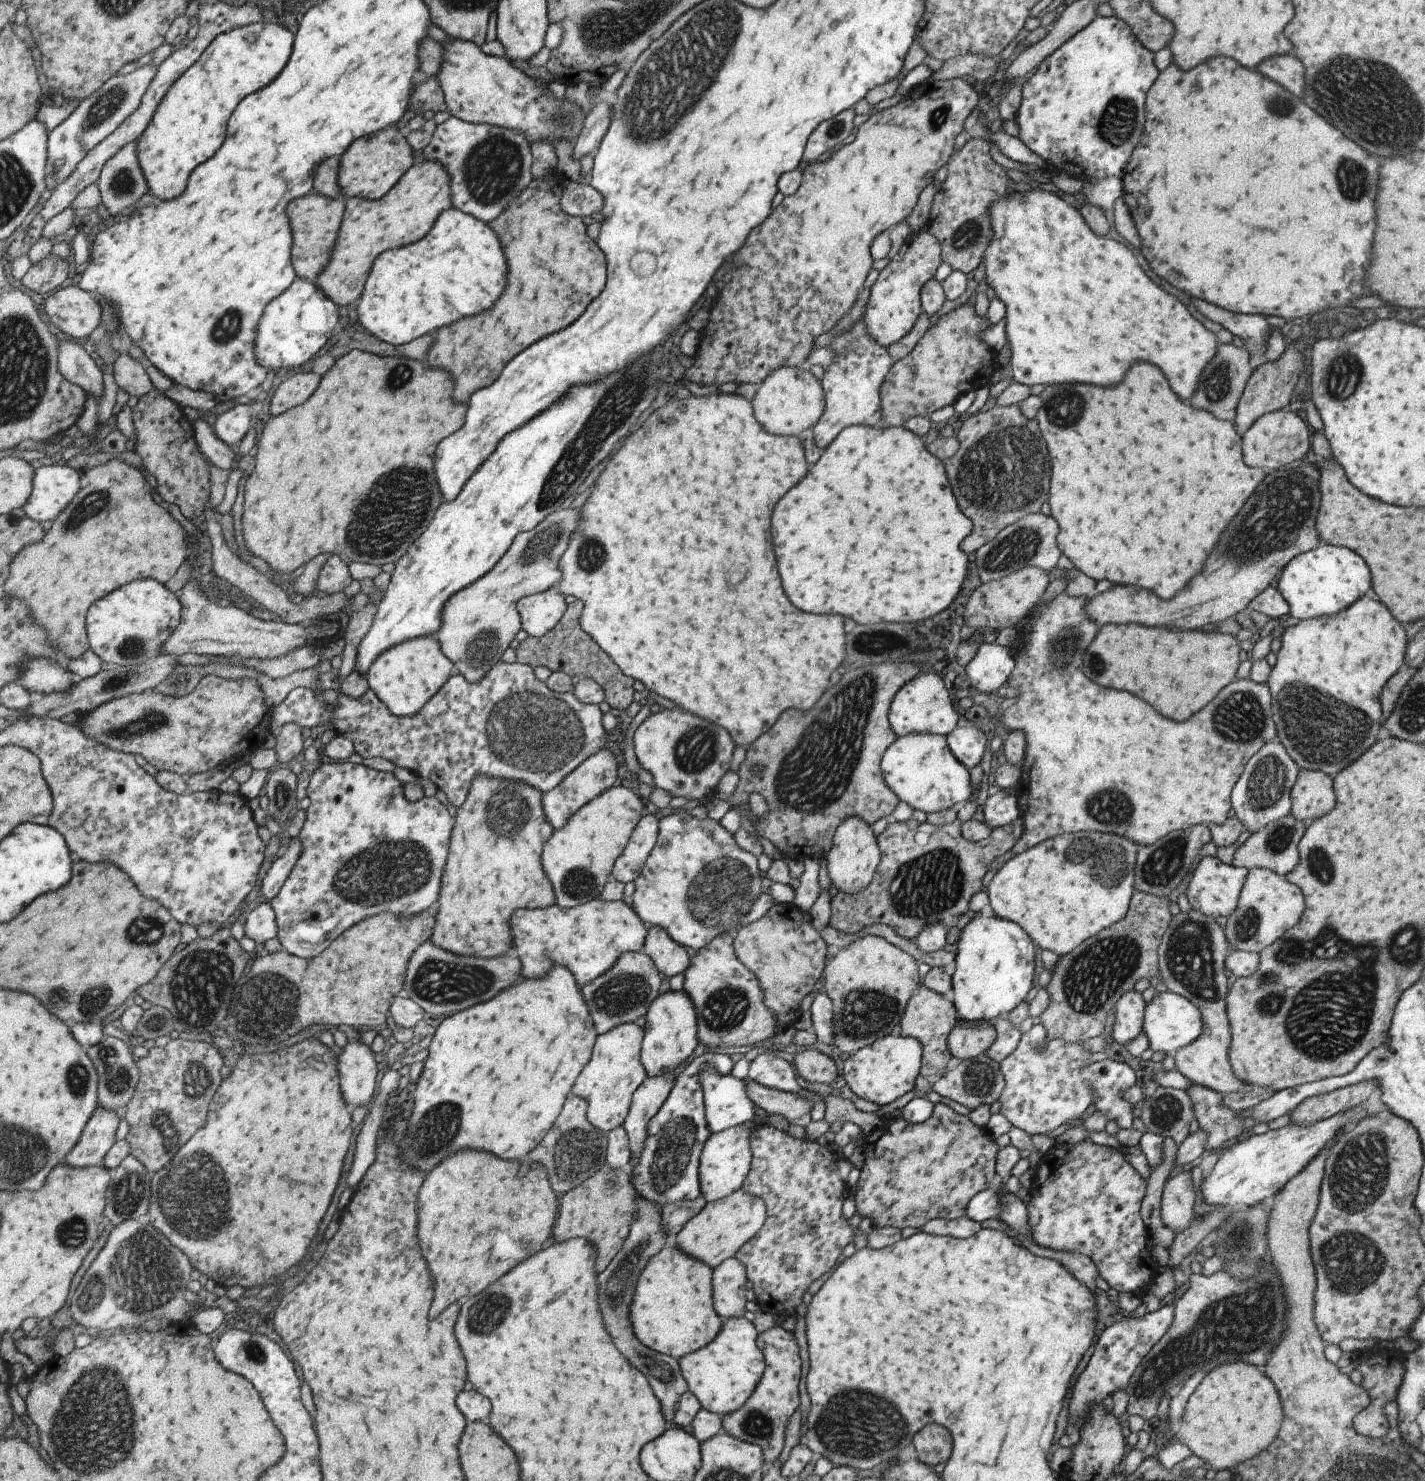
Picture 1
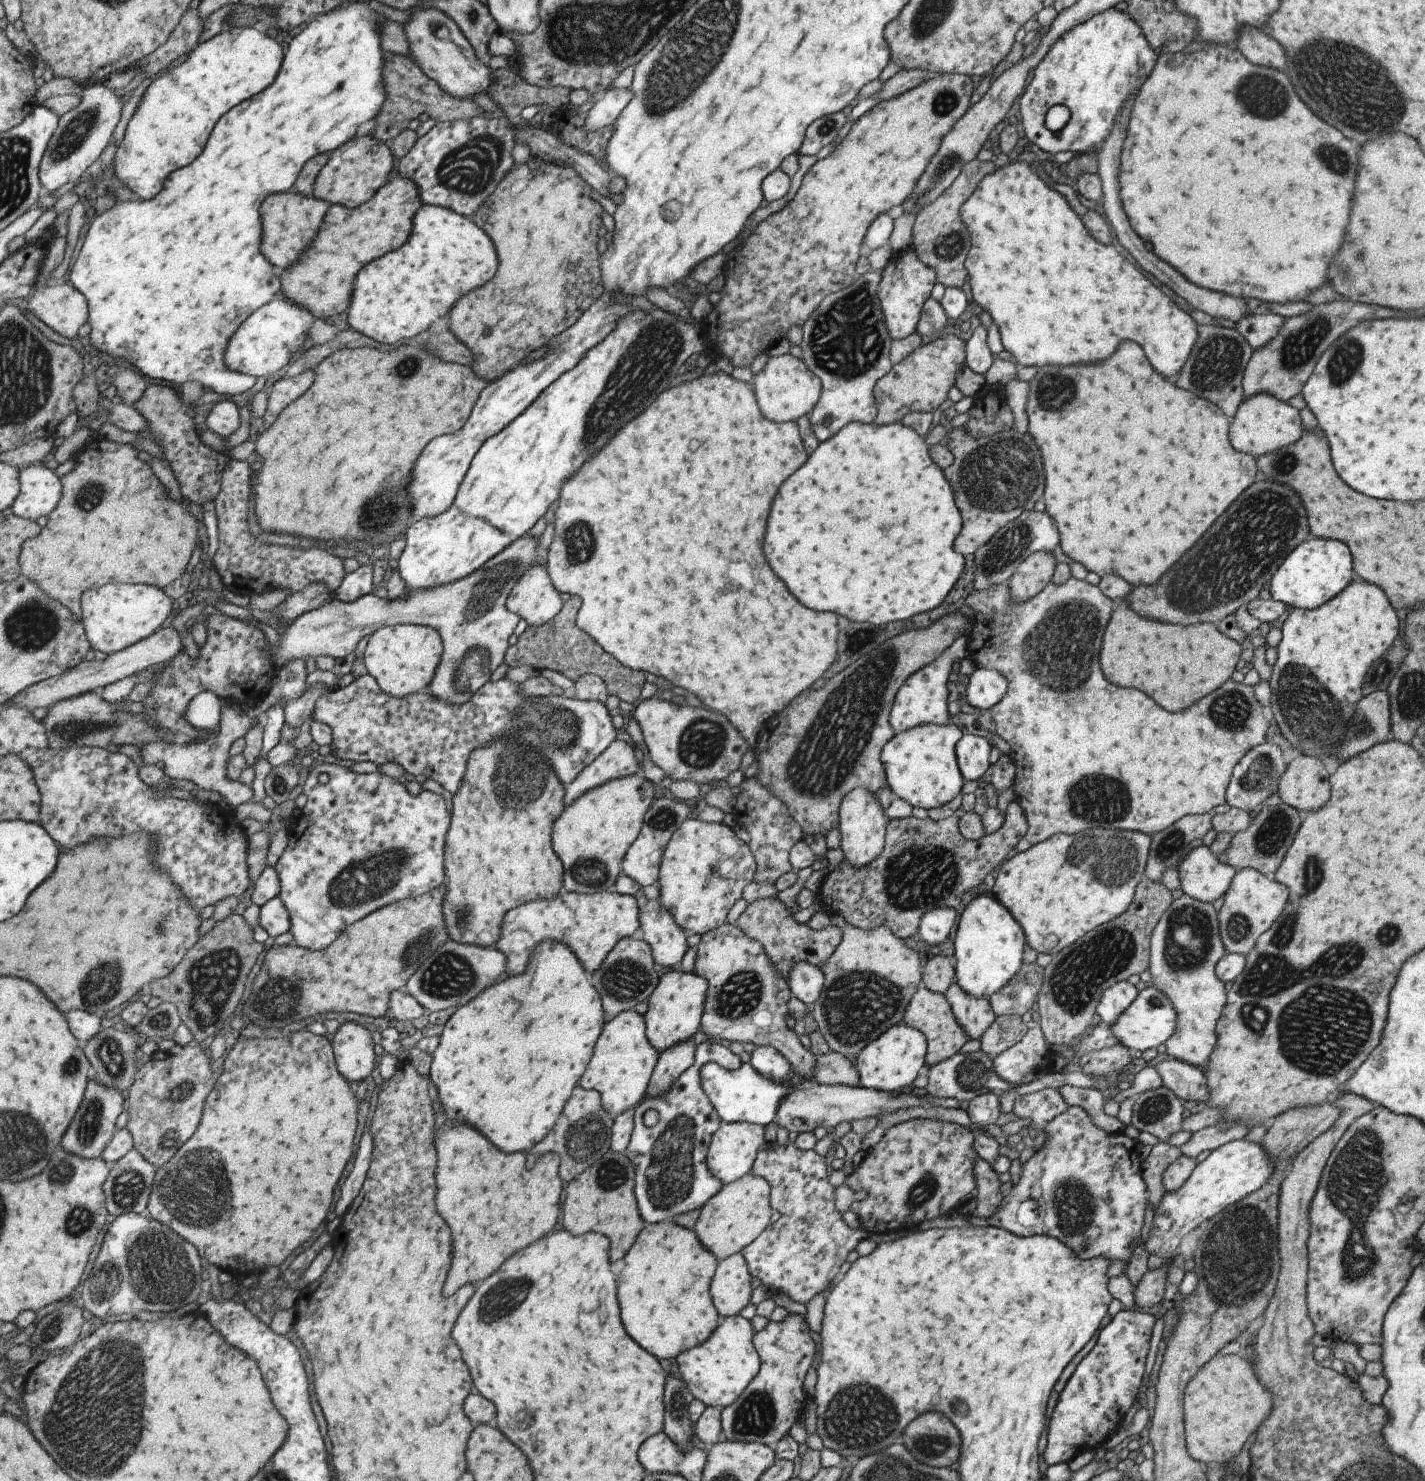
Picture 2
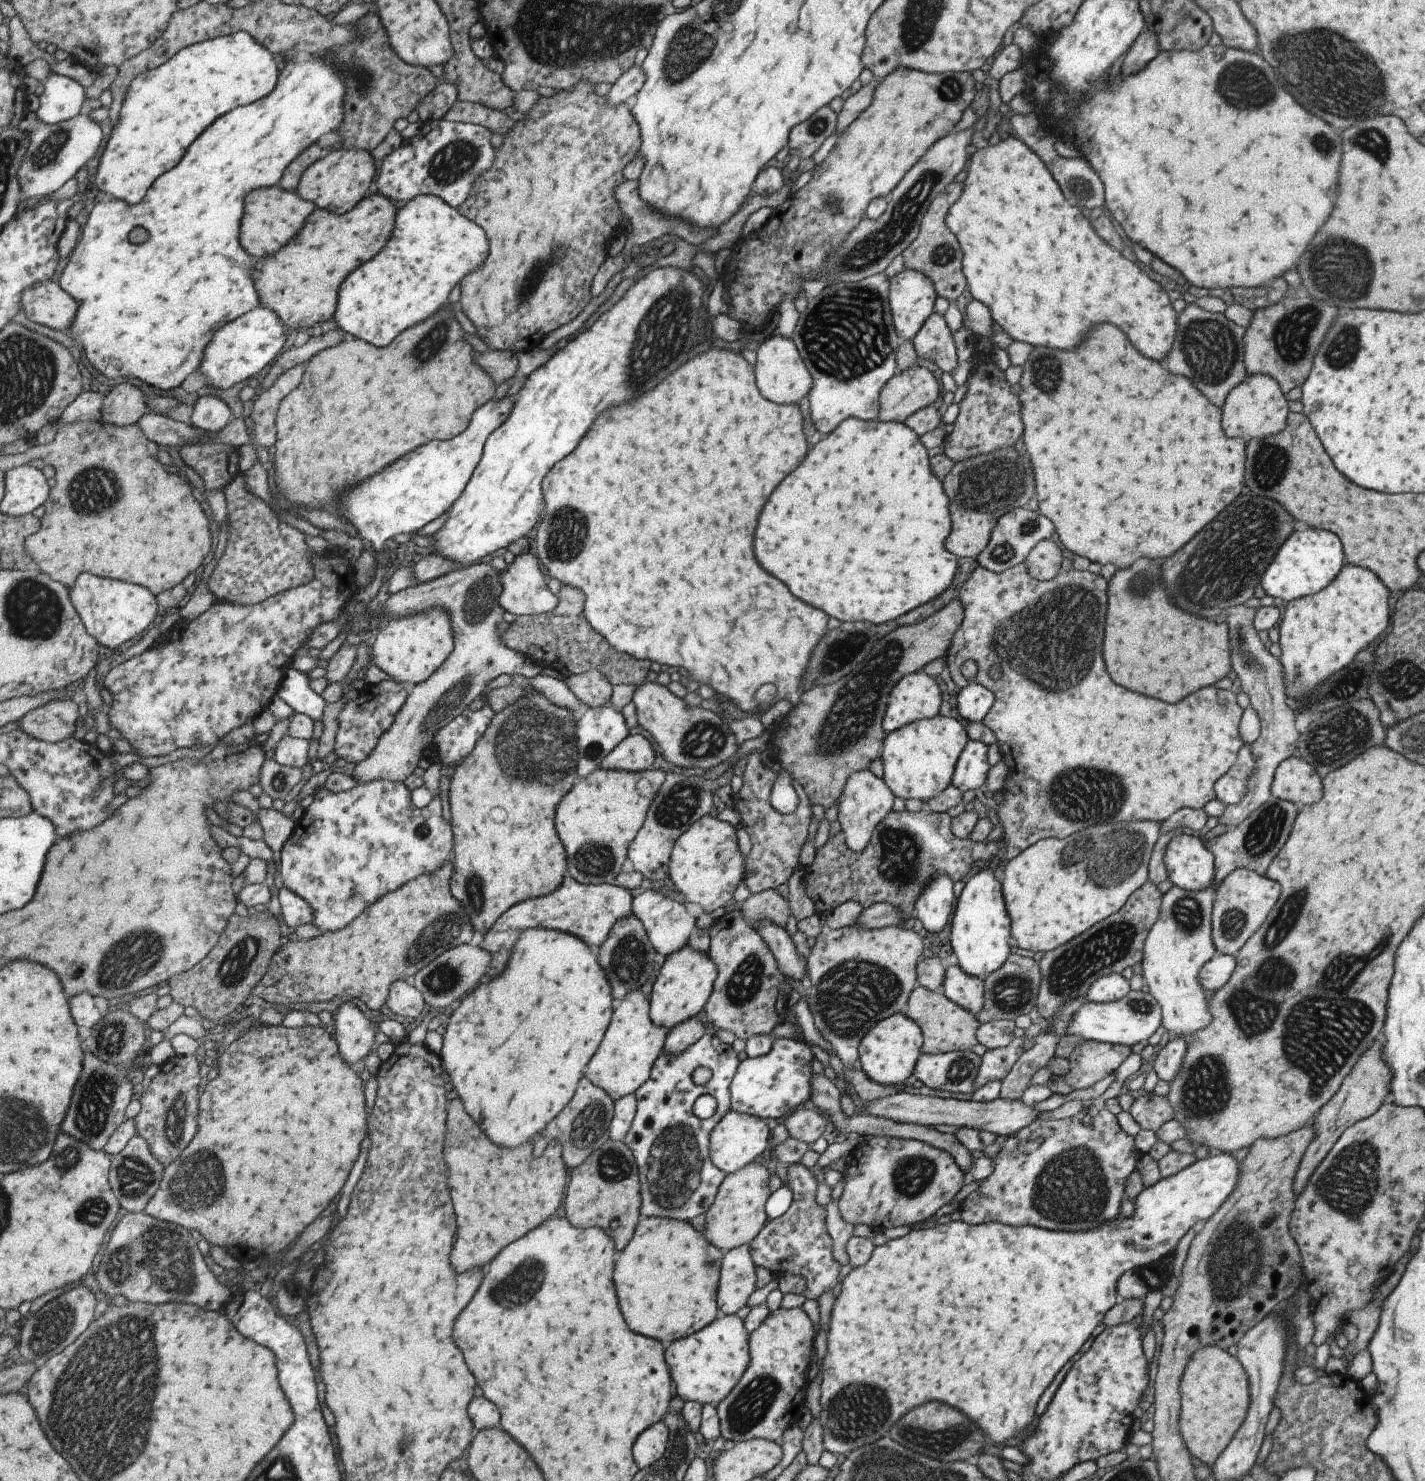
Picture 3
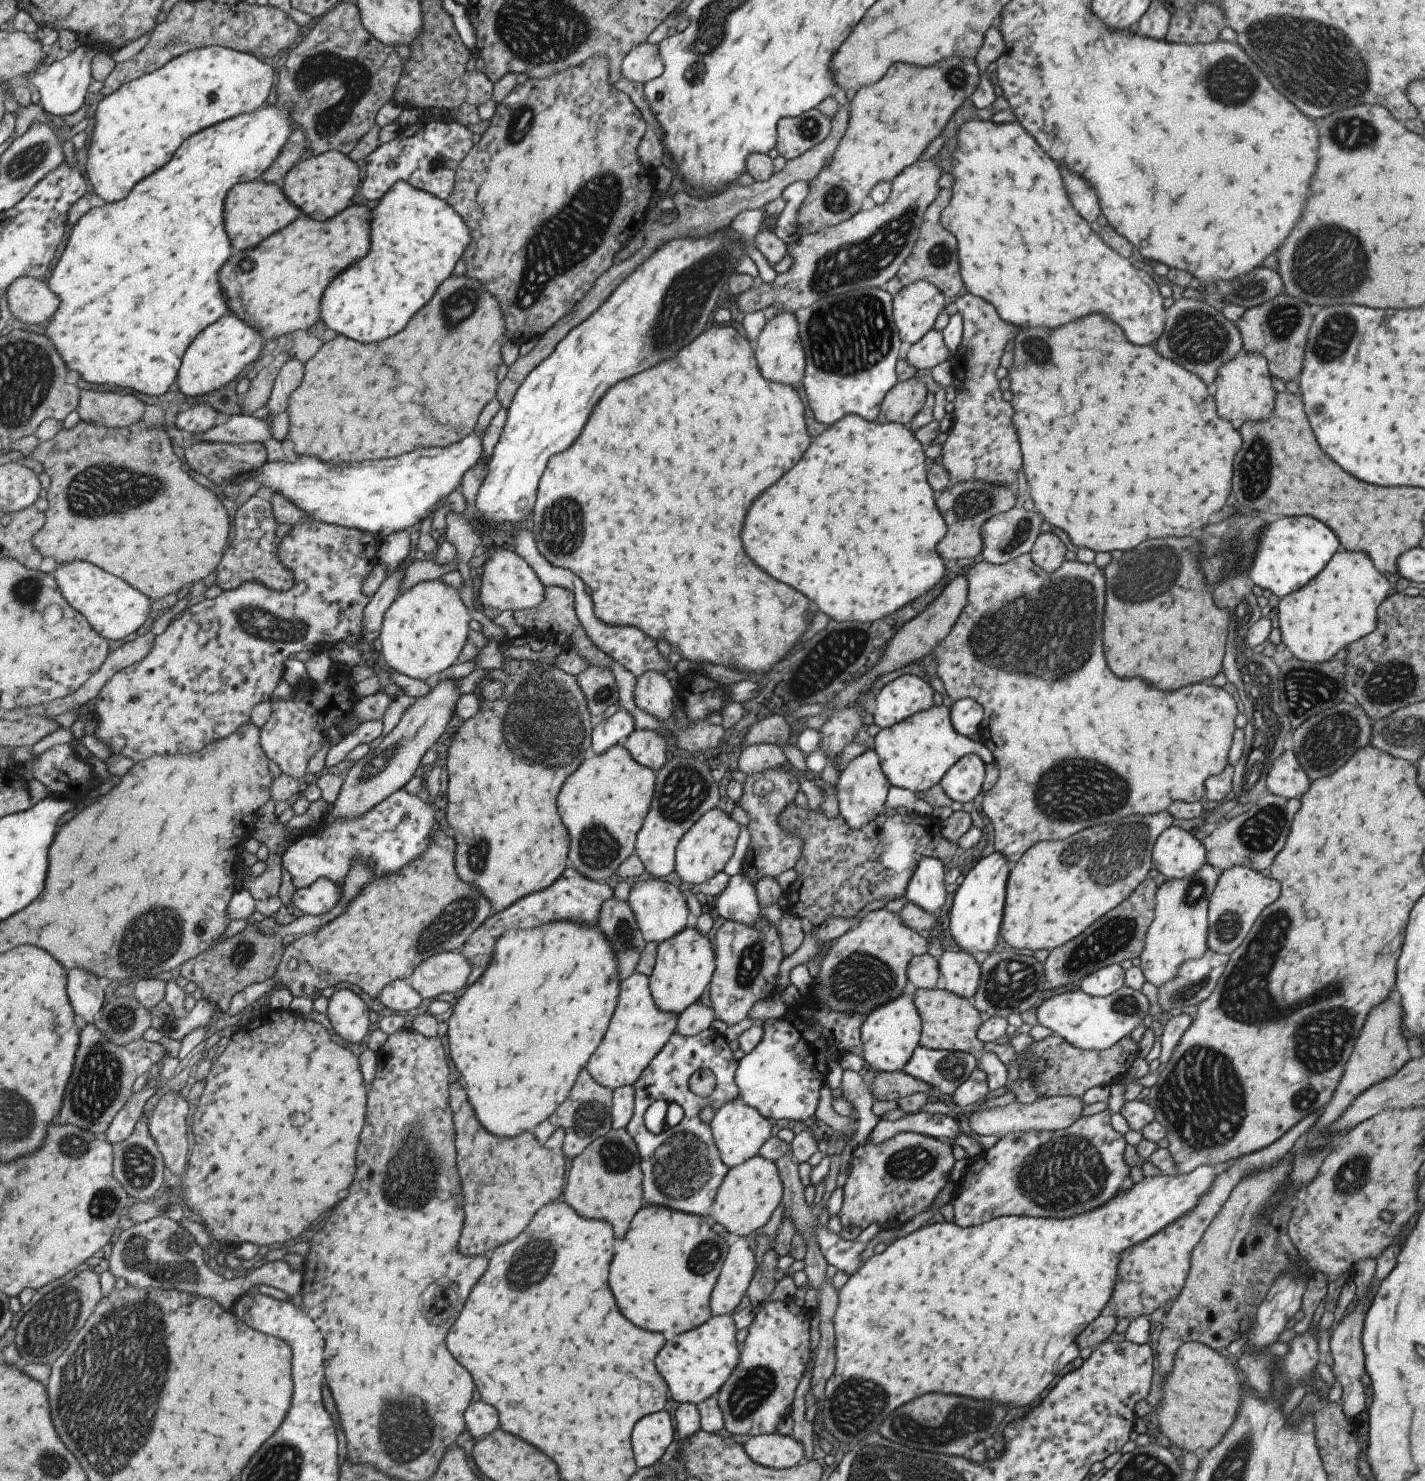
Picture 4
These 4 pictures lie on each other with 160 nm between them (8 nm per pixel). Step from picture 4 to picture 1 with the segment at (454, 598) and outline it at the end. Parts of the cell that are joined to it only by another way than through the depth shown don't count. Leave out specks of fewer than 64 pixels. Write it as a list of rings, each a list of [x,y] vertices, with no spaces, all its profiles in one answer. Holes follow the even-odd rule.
[[[423,636],[389,648],[379,660],[373,662],[368,680],[370,689],[387,704],[391,714],[407,718],[423,710],[423,706],[446,685],[453,670],[454,663],[442,654],[441,644],[435,637]]]

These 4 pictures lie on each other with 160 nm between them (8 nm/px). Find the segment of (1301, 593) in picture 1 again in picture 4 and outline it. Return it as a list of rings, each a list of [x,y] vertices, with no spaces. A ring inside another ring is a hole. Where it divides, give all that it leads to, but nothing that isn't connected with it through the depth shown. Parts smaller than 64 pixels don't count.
[[[1277,518],[1273,522],[1265,523],[1259,531],[1257,546],[1248,568],[1248,580],[1262,589],[1267,588],[1277,598],[1283,598],[1306,585],[1327,564],[1337,546],[1339,542],[1333,532],[1315,518]]]

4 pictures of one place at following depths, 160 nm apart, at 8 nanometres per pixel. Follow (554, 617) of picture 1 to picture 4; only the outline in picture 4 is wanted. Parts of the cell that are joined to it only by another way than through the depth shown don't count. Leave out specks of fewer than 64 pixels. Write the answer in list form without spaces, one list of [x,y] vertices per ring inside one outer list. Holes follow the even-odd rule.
[[[503,547],[488,549],[490,557],[481,567],[480,592],[476,597],[481,606],[491,606],[497,610],[517,610],[537,606],[544,595],[544,585],[519,555]]]

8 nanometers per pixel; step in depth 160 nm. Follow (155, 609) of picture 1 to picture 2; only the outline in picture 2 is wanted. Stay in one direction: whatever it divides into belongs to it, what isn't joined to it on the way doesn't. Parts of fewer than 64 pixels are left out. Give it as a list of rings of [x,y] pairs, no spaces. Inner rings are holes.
[[[107,584],[87,590],[82,600],[82,621],[93,650],[110,655],[150,637],[168,624],[167,618],[175,610],[173,601],[163,590],[145,584]]]

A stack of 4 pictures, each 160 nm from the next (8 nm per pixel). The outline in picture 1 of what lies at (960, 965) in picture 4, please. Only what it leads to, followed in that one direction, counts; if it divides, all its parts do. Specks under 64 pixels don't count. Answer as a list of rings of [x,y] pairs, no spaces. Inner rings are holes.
[[[960,1019],[951,1028],[946,1044],[951,1057],[963,1060],[973,1060],[975,1056],[985,1053],[996,1038],[991,1025],[970,1025]]]

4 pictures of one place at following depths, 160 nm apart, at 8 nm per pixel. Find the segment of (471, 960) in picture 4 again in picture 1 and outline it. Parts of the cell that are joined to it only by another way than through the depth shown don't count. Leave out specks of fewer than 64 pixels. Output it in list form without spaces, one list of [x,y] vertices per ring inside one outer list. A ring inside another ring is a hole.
[[[597,897],[571,908],[561,908],[554,903],[547,908],[515,910],[509,918],[509,928],[513,948],[517,936],[521,976],[539,978],[539,974],[545,974],[551,966],[563,966],[571,970],[580,987],[609,970],[621,954],[640,951],[648,929],[631,910],[627,900],[603,902]]]

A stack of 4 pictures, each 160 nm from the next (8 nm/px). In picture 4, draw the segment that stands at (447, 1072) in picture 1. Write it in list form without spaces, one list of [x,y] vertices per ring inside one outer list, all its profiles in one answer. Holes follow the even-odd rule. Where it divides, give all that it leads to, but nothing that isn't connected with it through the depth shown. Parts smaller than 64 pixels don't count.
[[[559,919],[557,922],[547,922],[547,924],[534,926],[527,930],[510,929],[505,934],[501,934],[501,938],[495,940],[493,956],[491,956],[485,972],[477,978],[477,982],[473,982],[471,986],[467,984],[467,988],[457,995],[459,998],[452,1005],[451,1015],[442,1027],[450,1042],[452,1064],[461,1074],[459,1081],[467,1086],[467,1094],[471,1094],[471,1106],[475,1106],[475,1114],[479,1114],[479,1122],[483,1122],[483,1126],[487,1126],[487,1132],[509,1138],[509,1136],[517,1136],[525,1130],[533,1130],[539,1122],[543,1122],[559,1106],[560,1102],[563,1102],[563,1098],[567,1096],[567,1092],[571,1090],[571,1086],[575,1082],[575,1076],[579,1074],[581,1068],[585,1068],[587,1059],[593,1054],[607,1030],[608,1022],[617,1004],[617,988],[621,981],[617,972],[618,960],[614,950],[606,936],[595,925]]]

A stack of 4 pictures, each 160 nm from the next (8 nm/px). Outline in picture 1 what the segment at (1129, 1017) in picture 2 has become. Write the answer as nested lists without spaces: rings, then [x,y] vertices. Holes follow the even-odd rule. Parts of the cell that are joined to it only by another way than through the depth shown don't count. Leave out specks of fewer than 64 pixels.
[[[1170,991],[1156,992],[1155,996],[1147,1002],[1141,1031],[1145,1032],[1147,1042],[1149,1042],[1149,1049],[1152,1051],[1159,1050],[1159,1052],[1174,1054],[1179,1048],[1183,1048],[1189,1042],[1197,1040],[1201,1030],[1203,1030],[1201,1014],[1187,998],[1183,998],[1183,996]]]

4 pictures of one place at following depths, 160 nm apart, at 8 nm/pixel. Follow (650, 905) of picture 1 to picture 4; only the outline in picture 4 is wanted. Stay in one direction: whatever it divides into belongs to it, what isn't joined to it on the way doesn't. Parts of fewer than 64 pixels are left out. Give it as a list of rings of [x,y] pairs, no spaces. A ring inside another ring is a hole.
[[[717,807],[707,810],[689,827],[675,847],[673,880],[701,884],[722,871],[733,854],[738,834],[739,825],[728,814]]]

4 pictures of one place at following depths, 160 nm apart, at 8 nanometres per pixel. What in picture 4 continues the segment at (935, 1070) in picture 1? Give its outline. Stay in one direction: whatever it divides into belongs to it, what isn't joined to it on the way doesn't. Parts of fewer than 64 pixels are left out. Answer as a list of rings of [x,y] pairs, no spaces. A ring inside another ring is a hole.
[[[939,988],[915,989],[912,997],[921,1021],[918,1042],[920,1047],[942,1051],[959,1051],[970,1055],[977,1054],[983,1048],[983,1043],[976,1035],[976,1030],[982,1020],[971,999]]]

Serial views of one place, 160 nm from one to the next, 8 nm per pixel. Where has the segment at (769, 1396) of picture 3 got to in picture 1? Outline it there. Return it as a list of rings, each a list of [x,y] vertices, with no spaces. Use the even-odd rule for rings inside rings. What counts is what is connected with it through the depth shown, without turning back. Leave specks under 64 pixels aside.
[[[780,1325],[761,1332],[757,1336],[757,1349],[763,1354],[763,1376],[751,1396],[731,1414],[721,1416],[722,1426],[726,1434],[759,1446],[763,1462],[775,1462],[784,1444],[784,1432],[788,1419],[799,1406],[798,1384],[801,1376],[801,1362],[795,1343],[795,1336],[787,1332]]]

